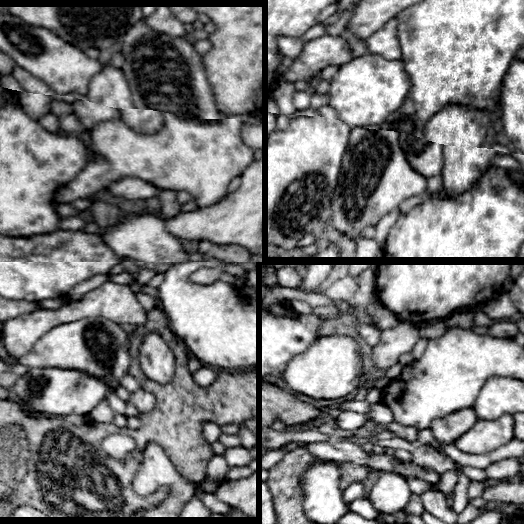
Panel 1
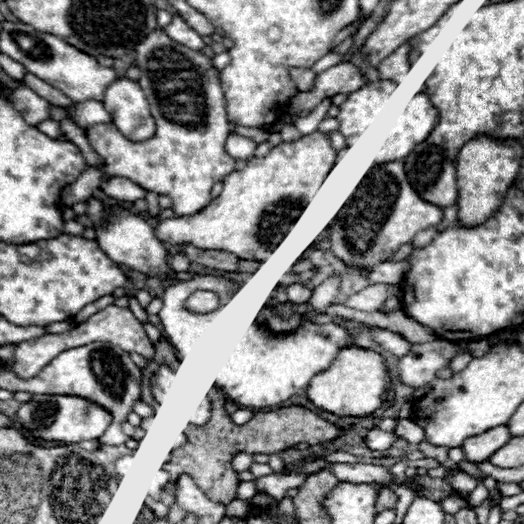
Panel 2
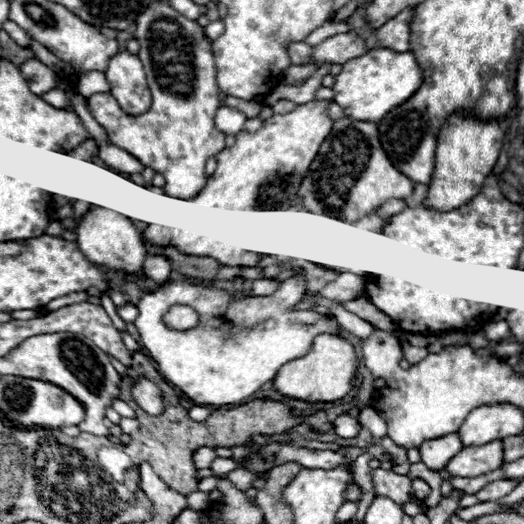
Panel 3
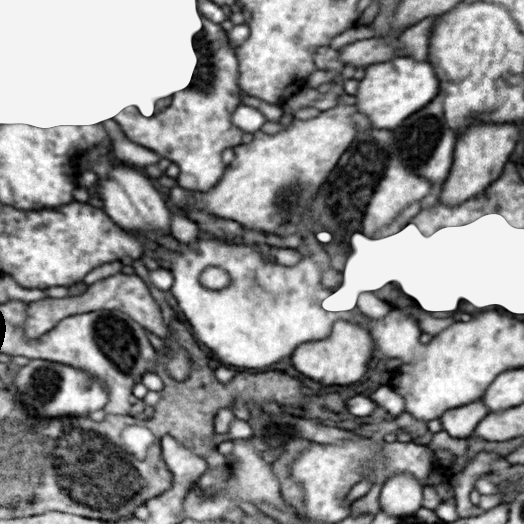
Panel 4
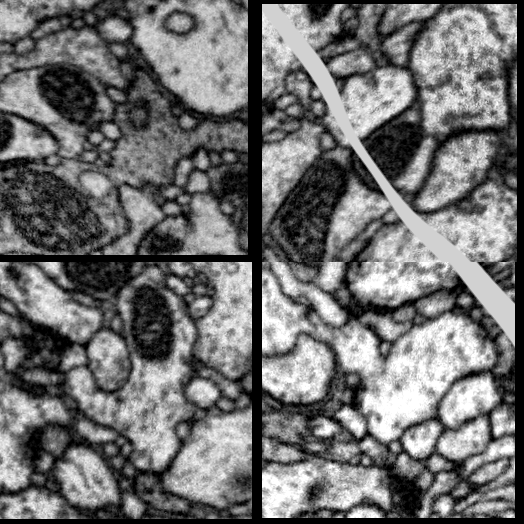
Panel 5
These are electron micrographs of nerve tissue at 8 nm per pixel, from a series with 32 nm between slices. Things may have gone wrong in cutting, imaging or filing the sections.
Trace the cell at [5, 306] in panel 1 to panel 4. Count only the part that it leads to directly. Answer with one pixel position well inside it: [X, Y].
[5, 288]

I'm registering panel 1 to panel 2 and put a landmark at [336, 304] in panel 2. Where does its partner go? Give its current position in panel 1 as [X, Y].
[321, 294]

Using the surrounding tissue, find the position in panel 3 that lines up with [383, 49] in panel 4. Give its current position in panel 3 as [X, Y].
[363, 41]

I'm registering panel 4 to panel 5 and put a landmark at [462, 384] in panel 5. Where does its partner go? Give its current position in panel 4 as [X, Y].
[508, 376]

